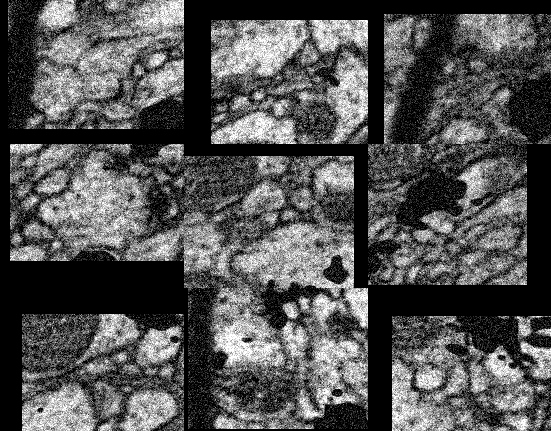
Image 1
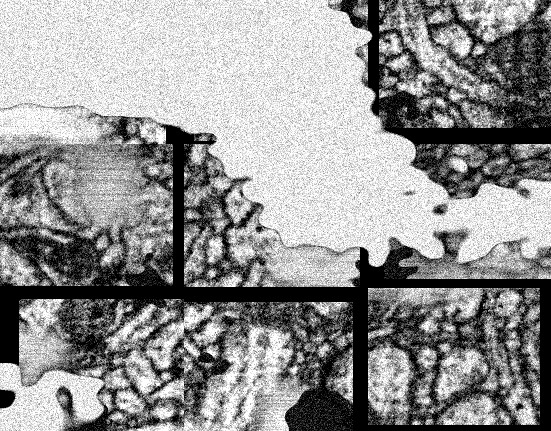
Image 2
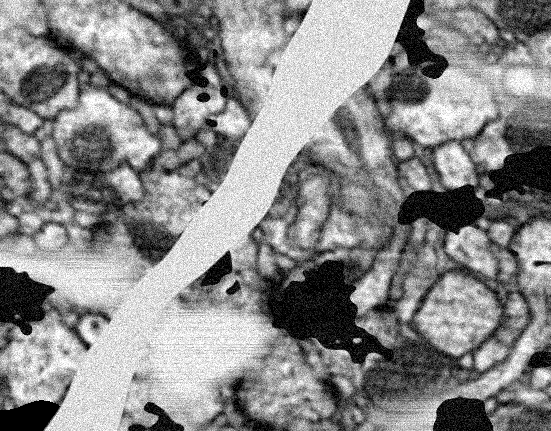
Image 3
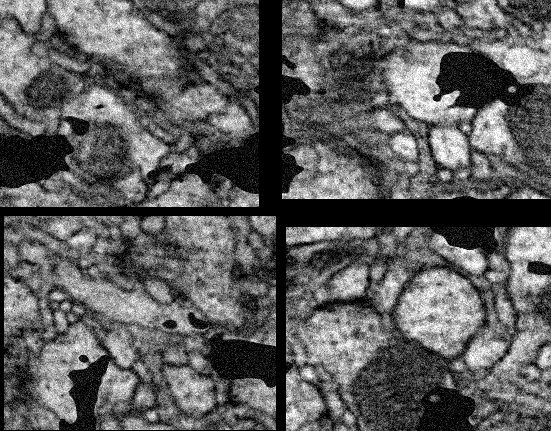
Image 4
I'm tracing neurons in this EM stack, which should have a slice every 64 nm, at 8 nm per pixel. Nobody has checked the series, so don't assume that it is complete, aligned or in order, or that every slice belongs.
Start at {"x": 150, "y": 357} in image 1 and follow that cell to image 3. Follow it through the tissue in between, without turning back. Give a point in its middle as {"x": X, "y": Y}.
{"x": 456, "y": 171}

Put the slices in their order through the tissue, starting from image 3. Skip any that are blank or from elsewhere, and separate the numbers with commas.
3, 2, 4, 1

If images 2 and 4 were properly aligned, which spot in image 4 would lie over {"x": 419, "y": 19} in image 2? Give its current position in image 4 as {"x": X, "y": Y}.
{"x": 519, "y": 333}

